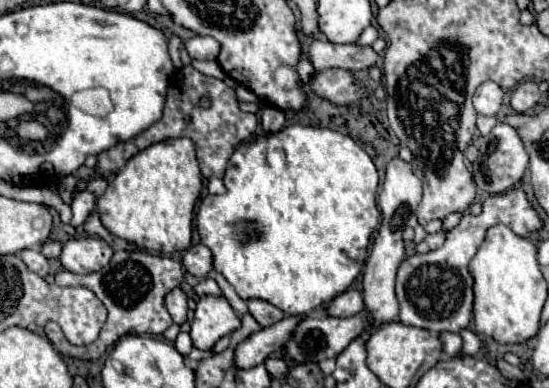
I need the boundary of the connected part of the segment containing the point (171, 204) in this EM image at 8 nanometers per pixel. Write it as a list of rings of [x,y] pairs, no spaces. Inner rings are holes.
[[[180,137],[180,139],[154,143],[148,149],[134,155],[126,163],[126,167],[116,173],[116,177],[108,185],[106,193],[98,197],[96,209],[98,209],[102,225],[114,237],[124,239],[124,241],[134,241],[148,251],[174,253],[174,251],[184,251],[190,247],[192,215],[194,215],[196,199],[200,197],[200,191],[202,191],[202,173],[200,173],[198,161],[196,161],[194,143],[186,137]]]

